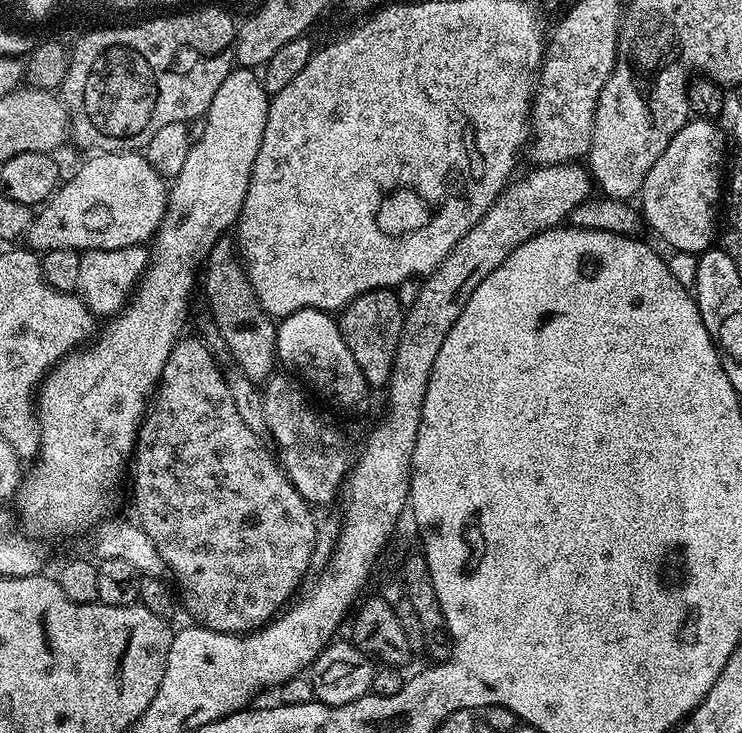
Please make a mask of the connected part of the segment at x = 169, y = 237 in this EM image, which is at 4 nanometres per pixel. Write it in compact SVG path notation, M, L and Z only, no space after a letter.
M233 67L231 74L218 86L218 94L214 94L214 102L210 102L208 111L203 117L204 129L202 138L194 141L190 154L186 154L186 163L182 165L182 170L171 181L168 189L168 205L164 220L158 226L156 235L150 244L150 263L136 285L136 290L132 294L131 300L124 305L121 312L116 313L107 321L108 324L99 329L98 335L91 342L71 351L67 356L62 357L54 367L48 371L48 375L40 382L38 389L38 419L40 421L40 450L35 457L32 469L23 473L20 487L16 489L14 497L14 508L18 513L19 519L26 520L29 526L41 532L41 537L54 536L60 530L88 528L101 523L109 515L108 512L108 491L119 482L124 476L124 467L129 467L130 461L134 456L136 438L140 430L140 424L144 420L146 405L150 397L156 391L156 385L160 383L160 375L166 366L166 358L170 358L170 350L174 350L176 341L181 339L184 323L188 320L188 299L192 296L192 287L197 287L198 277L202 272L202 265L208 257L208 252L215 243L225 235L235 225L240 218L242 202L246 202L246 190L250 186L250 174L254 170L254 158L258 158L258 146L262 146L262 134L266 130L266 118L268 117L268 106L270 103L270 94L264 89L263 79L253 69Z

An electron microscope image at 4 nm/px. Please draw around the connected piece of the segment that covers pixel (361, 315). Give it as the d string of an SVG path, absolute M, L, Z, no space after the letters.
M379 288L362 294L357 300L351 300L345 308L338 313L340 333L350 346L350 354L354 354L354 362L362 370L362 378L366 378L369 389L383 389L388 383L394 354L398 354L398 338L402 338L404 325L405 305L400 305L397 293L390 288Z

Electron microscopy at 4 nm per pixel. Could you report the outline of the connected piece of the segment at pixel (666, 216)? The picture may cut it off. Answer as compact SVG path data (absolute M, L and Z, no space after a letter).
M692 118L687 124L670 138L670 146L658 154L658 162L650 166L650 174L646 174L642 197L644 196L644 208L642 216L648 224L669 244L677 248L680 254L699 254L707 248L713 247L718 236L718 224L716 228L716 207L722 204L722 176L720 180L720 167L725 167L726 152L724 156L724 144L726 148L726 136L720 133L720 128L708 118Z

